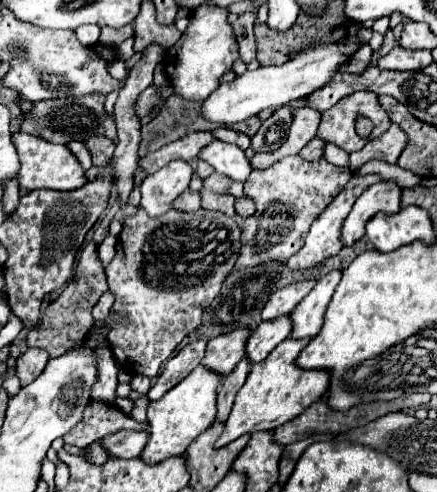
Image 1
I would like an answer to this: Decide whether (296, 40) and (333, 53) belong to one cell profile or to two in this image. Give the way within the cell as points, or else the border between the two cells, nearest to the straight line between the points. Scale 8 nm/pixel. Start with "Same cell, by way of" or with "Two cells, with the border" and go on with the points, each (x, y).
Two cells, with the border (261, 65), (282, 65), (284, 62), (296, 58), (306, 48), (340, 42)

